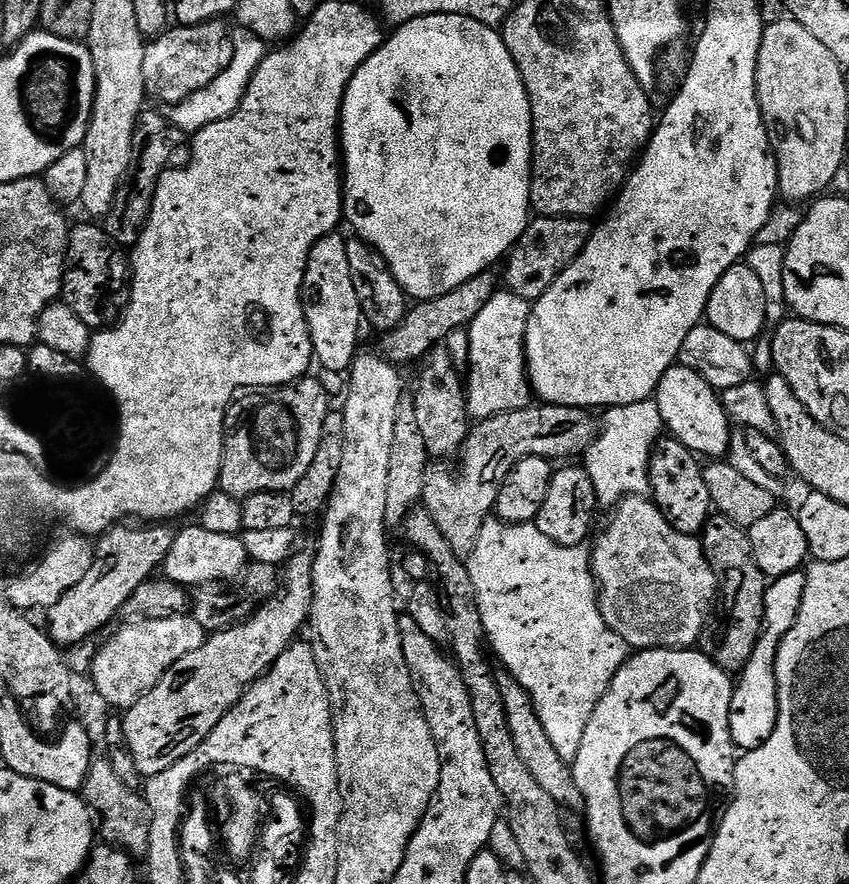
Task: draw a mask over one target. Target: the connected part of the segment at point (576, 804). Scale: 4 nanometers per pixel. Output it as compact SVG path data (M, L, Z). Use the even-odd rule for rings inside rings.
M507 674L497 675L498 690L502 690L502 698L506 702L506 720L510 726L510 734L514 734L514 747L518 750L518 758L530 770L530 774L550 798L560 805L561 809L583 809L584 799L582 790L574 782L572 765L560 757L558 750L554 750L554 742L550 742L546 734L546 726L542 726L542 718L538 718L538 710L532 702L532 696L519 684L513 676Z

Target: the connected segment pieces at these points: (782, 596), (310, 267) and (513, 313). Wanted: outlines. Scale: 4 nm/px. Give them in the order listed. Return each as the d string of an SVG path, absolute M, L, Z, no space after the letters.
M803 571L791 572L785 576L777 576L771 581L766 590L764 599L764 630L760 633L758 642L754 646L754 654L750 654L750 662L738 673L730 698L730 738L741 753L753 752L758 746L774 734L778 722L778 686L776 685L776 663L778 662L778 650L780 644L790 634L790 630L796 624L800 613L800 607L804 601L804 587L806 586L806 575Z
M340 234L323 236L310 250L310 258L304 275L304 317L310 330L312 339L312 351L317 365L321 364L328 372L347 373L352 363L356 361L356 354L361 347L360 324L362 325L362 313L358 294L354 290L354 278L350 278L350 261L346 259L346 246L348 240L340 237Z
M497 290L482 306L478 318L466 329L468 335L468 372L466 368L466 395L468 415L473 421L489 420L498 412L509 412L525 407L534 393L528 378L528 360L524 356L526 326L532 313L532 304L518 294Z

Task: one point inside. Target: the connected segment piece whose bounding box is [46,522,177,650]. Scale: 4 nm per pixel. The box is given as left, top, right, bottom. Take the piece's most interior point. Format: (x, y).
(131, 553)

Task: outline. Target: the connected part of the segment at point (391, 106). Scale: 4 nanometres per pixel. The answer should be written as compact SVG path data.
M434 14L399 25L350 78L340 107L340 147L344 186L343 219L352 223L357 237L378 250L390 266L398 286L413 301L433 300L454 291L462 282L499 265L522 238L530 223L532 207L532 107L522 74L506 50L503 35L493 25L458 14Z

